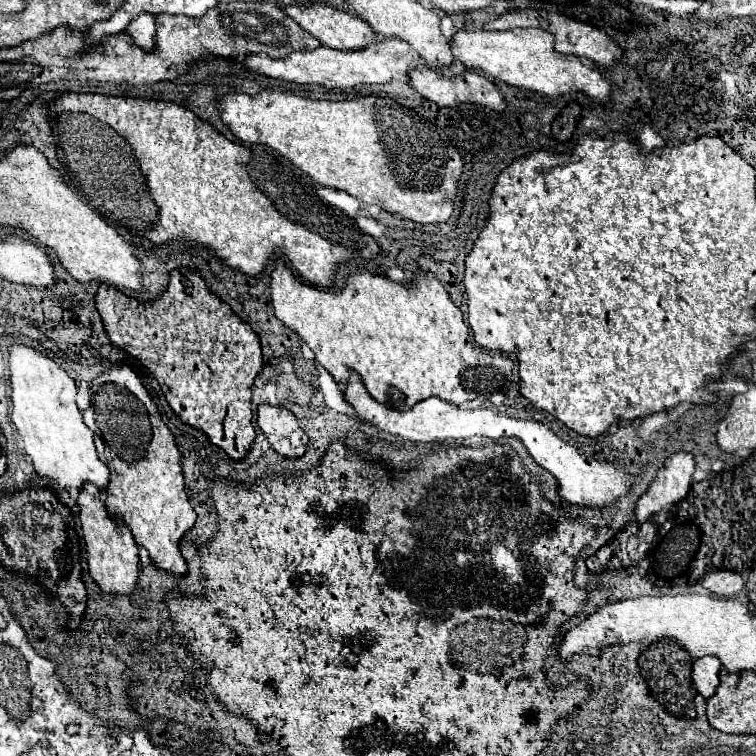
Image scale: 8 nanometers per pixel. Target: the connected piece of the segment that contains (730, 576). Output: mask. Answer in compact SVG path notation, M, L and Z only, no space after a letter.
M710 572L710 576L702 578L704 588L720 596L734 596L744 588L742 574L736 572Z

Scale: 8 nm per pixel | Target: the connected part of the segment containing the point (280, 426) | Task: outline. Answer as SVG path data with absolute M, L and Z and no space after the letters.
M260 404L258 426L278 454L288 458L298 458L304 454L308 436L298 426L298 418L288 408Z

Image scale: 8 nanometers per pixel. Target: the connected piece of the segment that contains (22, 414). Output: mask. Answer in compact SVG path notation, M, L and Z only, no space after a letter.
M10 346L10 382L12 382L12 424L22 436L26 454L32 458L40 476L58 482L60 488L78 492L84 482L96 484L100 490L108 484L108 468L100 462L94 446L94 432L82 422L76 406L76 382L46 352L32 346Z

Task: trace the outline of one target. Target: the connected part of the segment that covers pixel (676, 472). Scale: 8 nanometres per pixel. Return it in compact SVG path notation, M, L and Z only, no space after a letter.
M688 452L672 454L656 472L654 480L648 484L648 490L636 502L636 520L644 522L650 516L658 514L664 506L680 502L692 482L694 474L694 456Z

